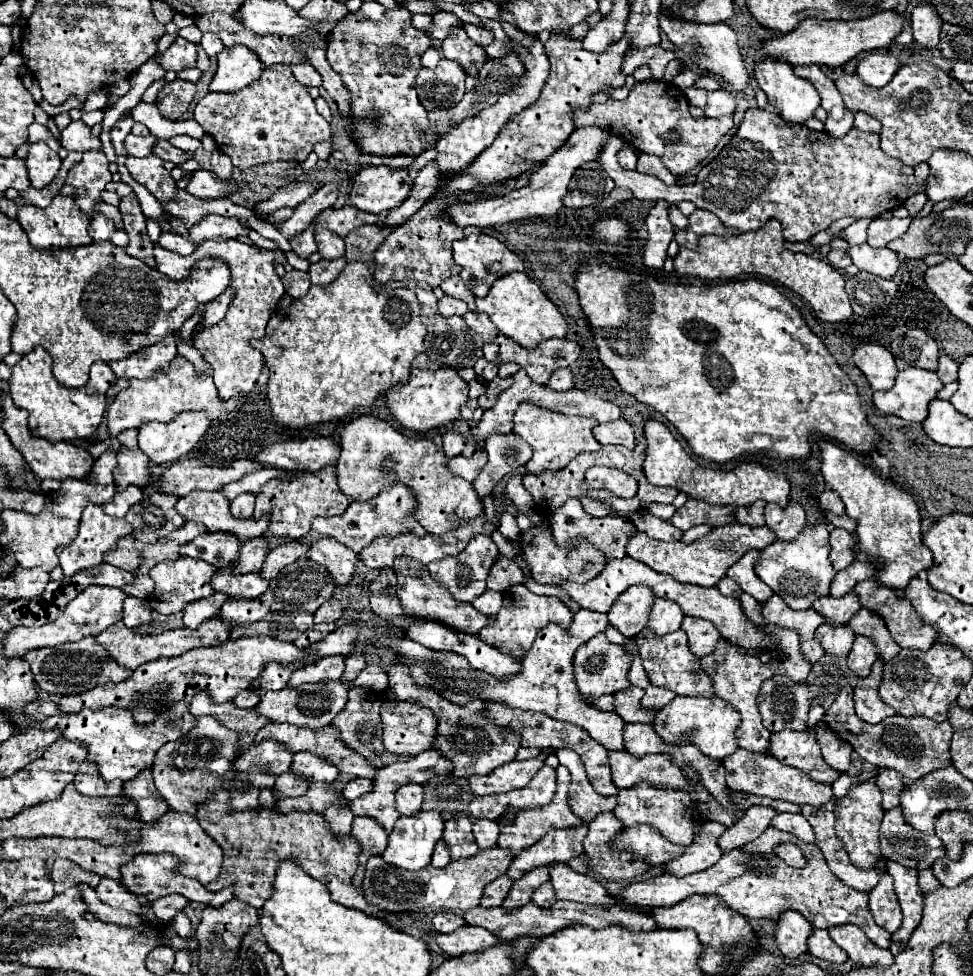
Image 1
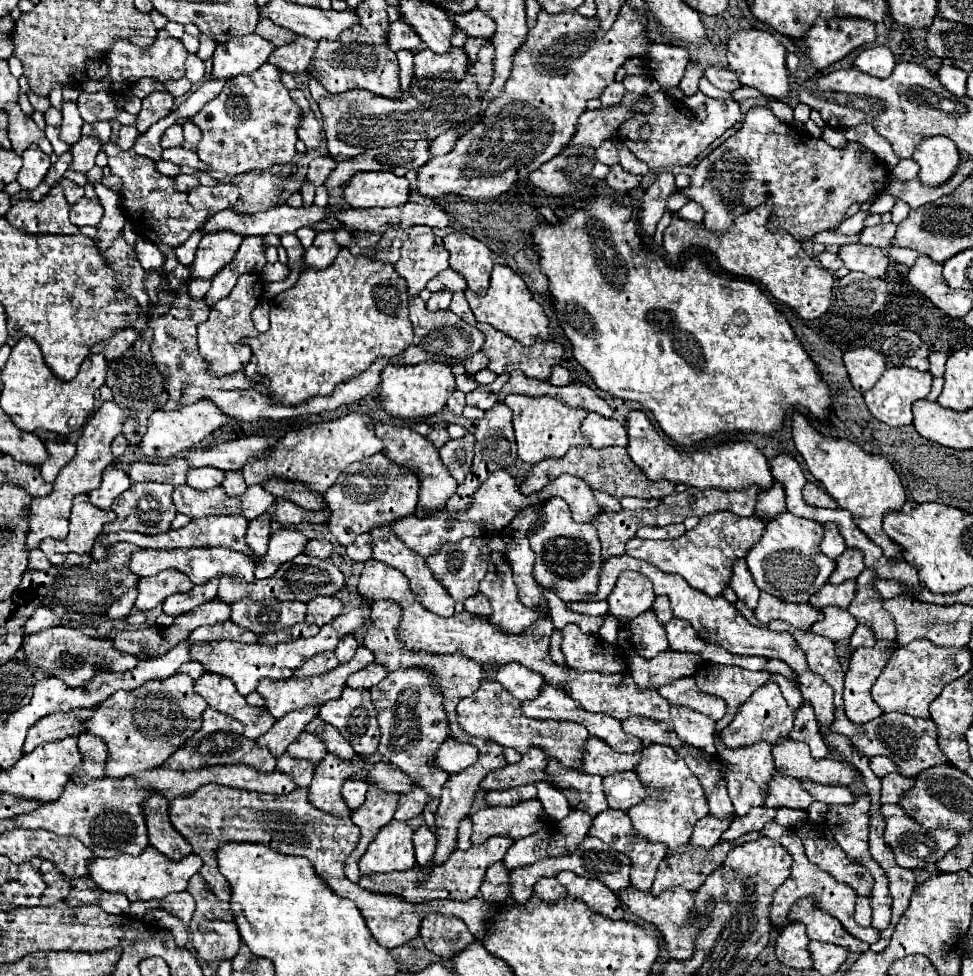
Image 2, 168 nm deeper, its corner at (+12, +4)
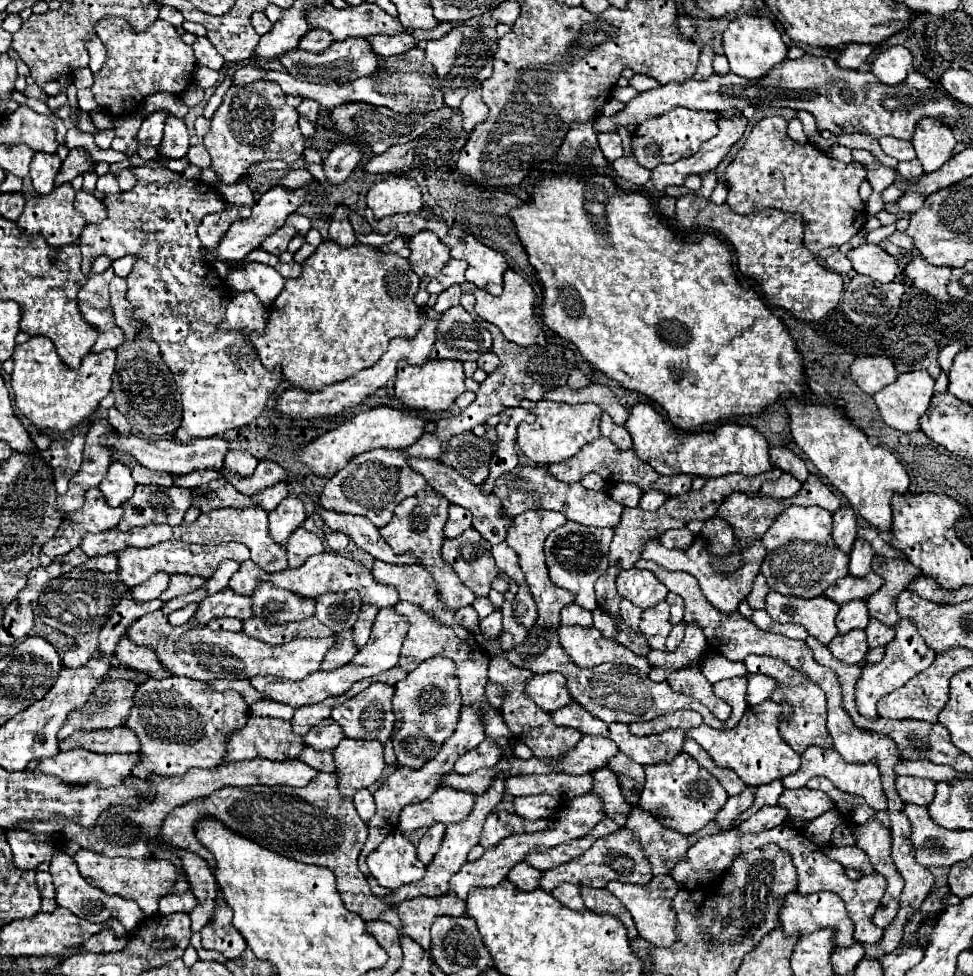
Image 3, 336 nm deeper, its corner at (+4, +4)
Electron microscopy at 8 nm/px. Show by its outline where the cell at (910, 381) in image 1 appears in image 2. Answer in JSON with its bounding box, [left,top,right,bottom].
[864,366,932,426]

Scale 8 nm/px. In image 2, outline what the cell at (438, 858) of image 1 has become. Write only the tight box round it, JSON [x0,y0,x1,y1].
[414,826,436,866]

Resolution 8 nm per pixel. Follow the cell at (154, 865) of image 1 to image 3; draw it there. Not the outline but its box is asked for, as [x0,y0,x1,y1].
[72,850,190,916]

